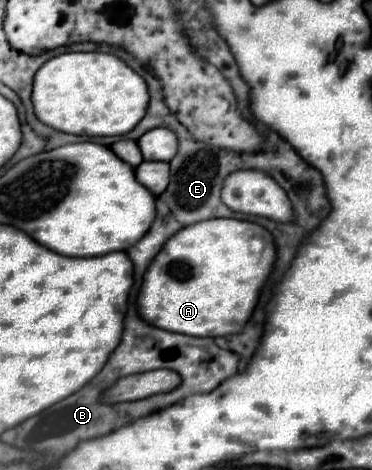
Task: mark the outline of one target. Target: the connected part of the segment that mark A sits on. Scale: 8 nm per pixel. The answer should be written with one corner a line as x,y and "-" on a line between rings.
213,218
201,224
191,224
175,232
143,274
143,284
137,296
139,316
157,328
187,336
227,336
239,332
251,318
257,306
257,294
267,282
275,262
273,236
259,224
235,218

